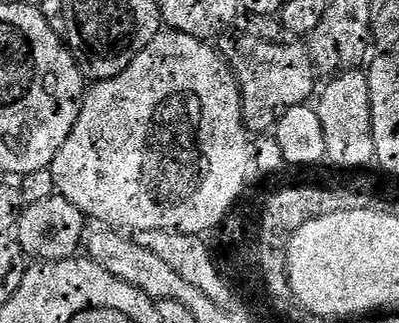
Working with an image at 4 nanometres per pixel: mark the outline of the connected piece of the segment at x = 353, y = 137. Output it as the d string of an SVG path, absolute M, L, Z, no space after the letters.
M356 68L344 71L330 79L323 96L317 103L326 138L326 157L341 168L363 168L373 164L376 152L374 130L372 128L372 102L370 82L366 71Z

